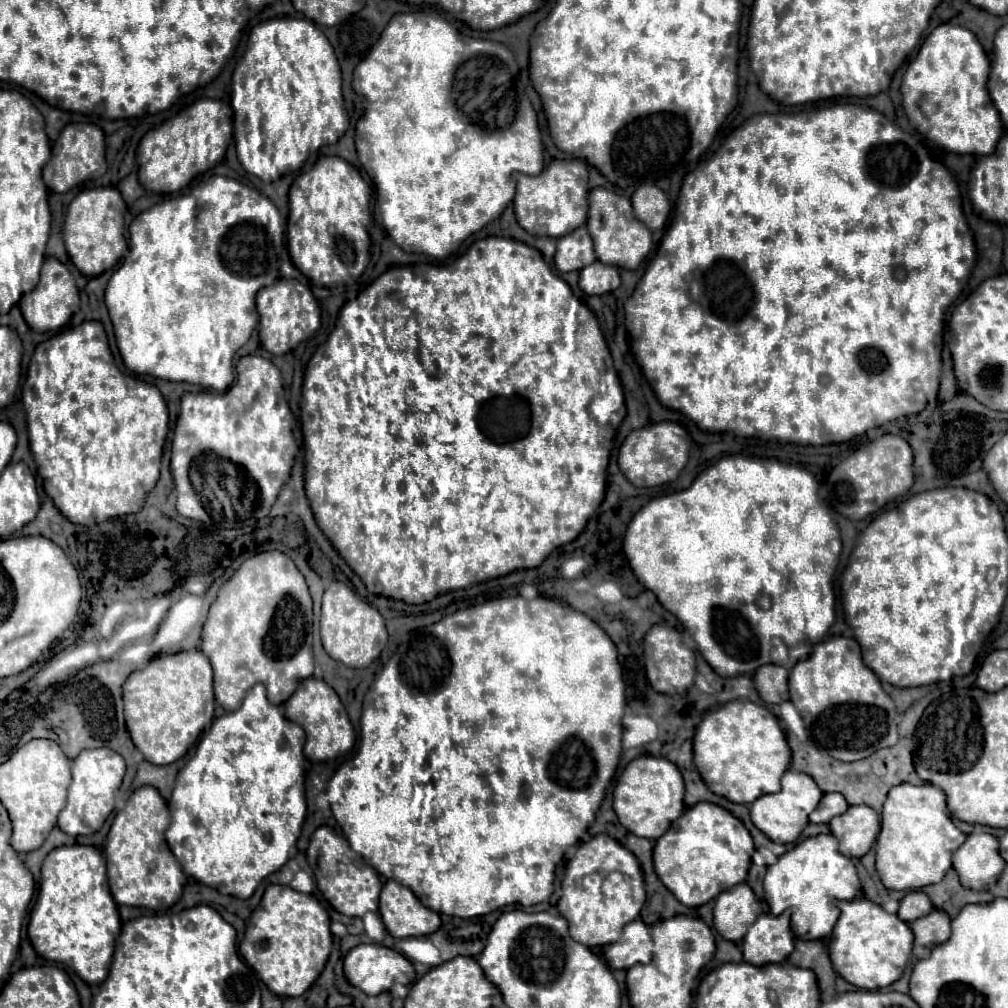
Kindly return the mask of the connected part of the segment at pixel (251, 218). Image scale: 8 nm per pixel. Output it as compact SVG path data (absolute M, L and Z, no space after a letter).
M212 175L206 183L196 185L190 193L180 195L180 197L172 197L166 199L162 203L156 203L154 207L142 211L129 226L129 243L126 256L114 271L114 275L108 281L106 287L106 307L114 325L114 335L116 335L116 343L120 349L120 355L124 359L124 365L134 371L134 373L142 373L142 375L152 375L152 377L160 377L166 381L186 381L186 383L196 383L202 385L206 389L214 389L218 393L224 393L232 381L234 381L234 373L232 373L232 357L234 353L250 339L250 333L254 331L256 323L258 323L258 313L256 313L256 293L264 287L264 285L272 285L278 279L278 255L284 249L284 227L286 221L280 215L280 211L276 209L276 205L260 195L256 189L250 189L234 179L228 177L220 177L220 175Z

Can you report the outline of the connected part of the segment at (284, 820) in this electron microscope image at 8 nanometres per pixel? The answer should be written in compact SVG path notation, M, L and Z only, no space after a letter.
M262 683L254 685L242 707L232 711L232 713L224 713L222 717L218 717L210 731L206 733L206 737L198 743L196 747L196 753L194 757L178 771L178 777L176 777L176 785L174 785L174 793L172 793L171 799L168 802L168 808L170 815L172 815L172 823L166 831L166 841L172 849L172 853L180 859L180 865L182 865L182 871L194 879L198 879L200 883L208 885L208 887L214 887L216 891L224 893L224 895L234 895L238 899L248 899L256 887L260 885L260 881L264 877L268 877L270 873L276 873L294 853L296 853L296 841L300 837L300 829L302 829L302 823L304 823L306 817L306 801L304 798L304 781L305 781L305 757L302 753L302 747L304 747L304 741L306 741L306 735L304 735L304 729L294 723L294 721L288 721L280 707L272 705L266 697L266 687Z

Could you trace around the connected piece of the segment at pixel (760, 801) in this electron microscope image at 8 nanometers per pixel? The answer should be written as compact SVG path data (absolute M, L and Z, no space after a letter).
M788 769L782 775L782 789L778 793L772 793L772 795L768 793L768 795L758 797L752 803L750 817L752 817L752 823L774 843L792 843L808 825L808 815L818 807L820 799L822 799L822 791L810 775Z

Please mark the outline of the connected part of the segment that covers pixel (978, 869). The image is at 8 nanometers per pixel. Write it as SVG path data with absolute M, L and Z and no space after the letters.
M970 833L964 845L954 853L954 869L964 887L984 889L996 881L1006 865L998 853L998 839L990 833Z

